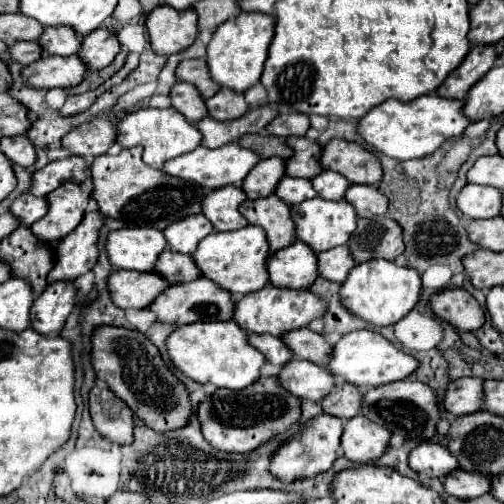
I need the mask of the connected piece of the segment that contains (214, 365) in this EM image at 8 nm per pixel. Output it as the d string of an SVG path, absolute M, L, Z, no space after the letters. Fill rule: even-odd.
M197 321L177 327L167 339L169 359L175 369L183 371L197 383L213 383L215 387L243 389L261 377L261 367L267 361L249 341L249 333L235 321Z

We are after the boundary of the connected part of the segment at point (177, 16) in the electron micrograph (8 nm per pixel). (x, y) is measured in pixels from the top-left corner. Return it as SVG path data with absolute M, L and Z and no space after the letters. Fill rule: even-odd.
M159 5L147 17L147 31L155 53L179 53L197 39L197 13L193 9L177 11L167 5Z

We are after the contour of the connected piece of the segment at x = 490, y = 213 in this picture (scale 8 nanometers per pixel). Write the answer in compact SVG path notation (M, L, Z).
M465 185L457 197L457 207L473 219L487 219L501 215L503 191L489 185Z

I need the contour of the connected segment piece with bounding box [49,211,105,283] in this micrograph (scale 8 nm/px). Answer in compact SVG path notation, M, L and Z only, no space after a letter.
M89 211L83 221L67 237L57 243L55 267L49 273L51 281L73 281L85 275L99 259L99 231L105 217L99 211Z

